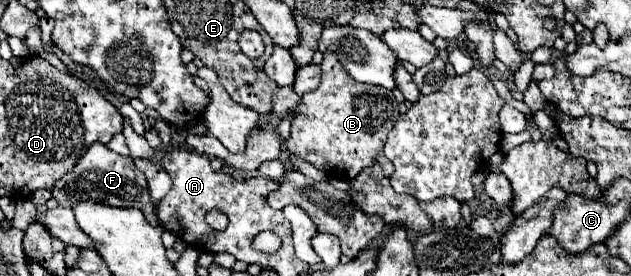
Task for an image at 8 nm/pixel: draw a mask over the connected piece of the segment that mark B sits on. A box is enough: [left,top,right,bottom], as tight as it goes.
[284,54,400,180]

